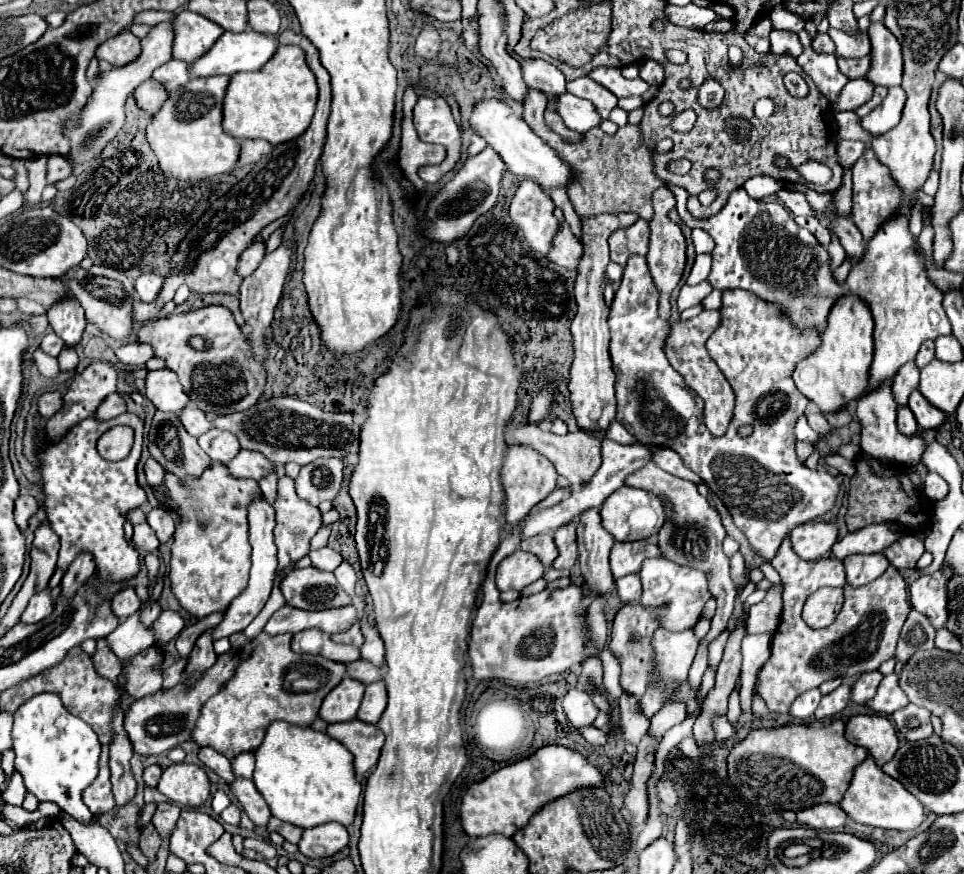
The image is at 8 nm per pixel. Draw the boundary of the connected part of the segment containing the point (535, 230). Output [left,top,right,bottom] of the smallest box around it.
[510,178,558,256]

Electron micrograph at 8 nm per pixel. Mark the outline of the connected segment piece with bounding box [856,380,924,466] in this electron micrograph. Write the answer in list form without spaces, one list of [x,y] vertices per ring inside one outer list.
[[[886,380],[878,388],[866,392],[858,400],[858,418],[862,422],[862,450],[870,454],[876,460],[882,462],[892,462],[892,464],[906,464],[912,466],[914,462],[920,460],[924,452],[924,440],[920,436],[904,436],[896,428],[896,402],[892,394],[892,382]]]

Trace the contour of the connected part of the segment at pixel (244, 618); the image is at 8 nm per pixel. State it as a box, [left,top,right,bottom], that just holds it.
[214,500,276,640]

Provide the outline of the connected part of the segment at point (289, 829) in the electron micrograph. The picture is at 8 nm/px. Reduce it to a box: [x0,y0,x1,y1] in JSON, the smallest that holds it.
[266,818,302,844]

